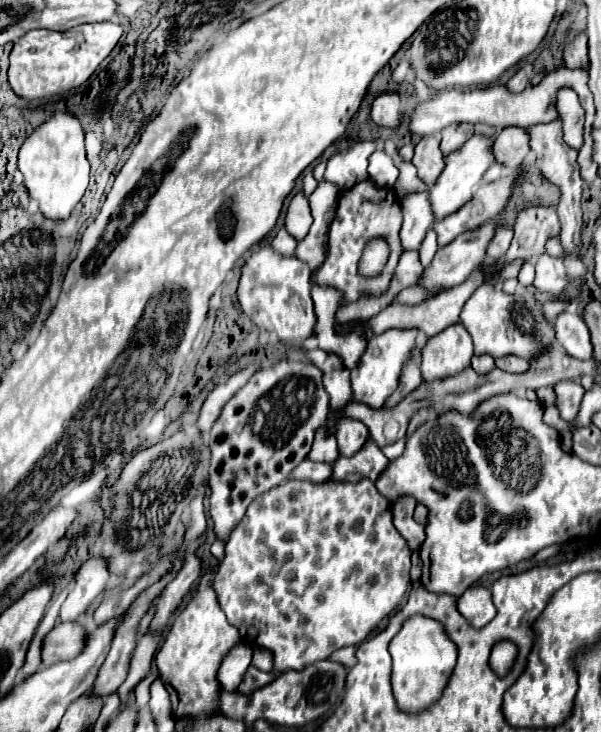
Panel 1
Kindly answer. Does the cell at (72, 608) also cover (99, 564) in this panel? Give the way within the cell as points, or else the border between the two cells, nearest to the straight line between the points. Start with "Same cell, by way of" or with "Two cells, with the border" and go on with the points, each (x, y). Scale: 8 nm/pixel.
Same cell, by way of (84, 600)

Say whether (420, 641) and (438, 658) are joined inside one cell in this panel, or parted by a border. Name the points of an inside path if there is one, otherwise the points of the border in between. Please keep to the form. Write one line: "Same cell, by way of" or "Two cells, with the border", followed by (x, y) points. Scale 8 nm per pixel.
Same cell, by way of (429, 651)

